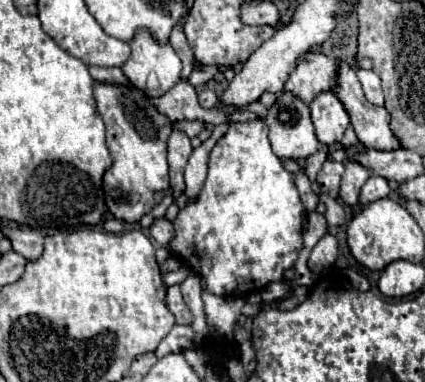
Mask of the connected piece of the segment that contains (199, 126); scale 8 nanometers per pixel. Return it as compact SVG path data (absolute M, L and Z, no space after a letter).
M195 120L195 122L181 122L181 124L175 124L175 126L179 126L189 138L193 138L193 136L197 136L203 128L205 128L205 124L201 122L201 120Z

